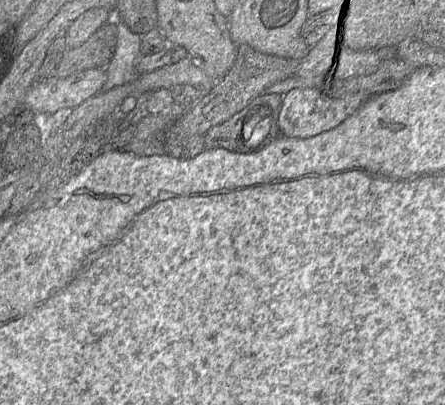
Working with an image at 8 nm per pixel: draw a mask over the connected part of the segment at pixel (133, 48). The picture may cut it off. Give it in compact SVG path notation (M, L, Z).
M115 21L117 40L111 60L104 68L106 82L101 92L107 92L115 87L136 80L137 65L140 56L139 35L132 33L123 23Z

